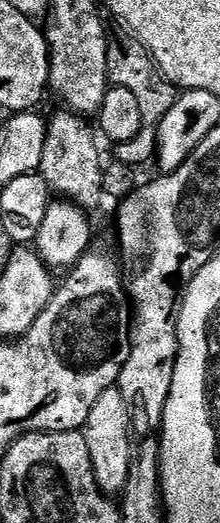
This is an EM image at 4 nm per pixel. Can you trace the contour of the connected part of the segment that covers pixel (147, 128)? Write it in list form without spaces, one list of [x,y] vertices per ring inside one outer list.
[[[127,31],[113,32],[108,38],[108,50],[106,51],[106,67],[108,68],[108,80],[112,85],[126,87],[138,99],[140,110],[142,110],[142,127],[134,139],[126,143],[116,145],[114,151],[115,160],[121,161],[124,165],[139,167],[148,160],[156,157],[156,140],[162,119],[170,107],[174,107],[178,96],[177,86],[164,78],[156,62],[149,55],[147,49]]]

